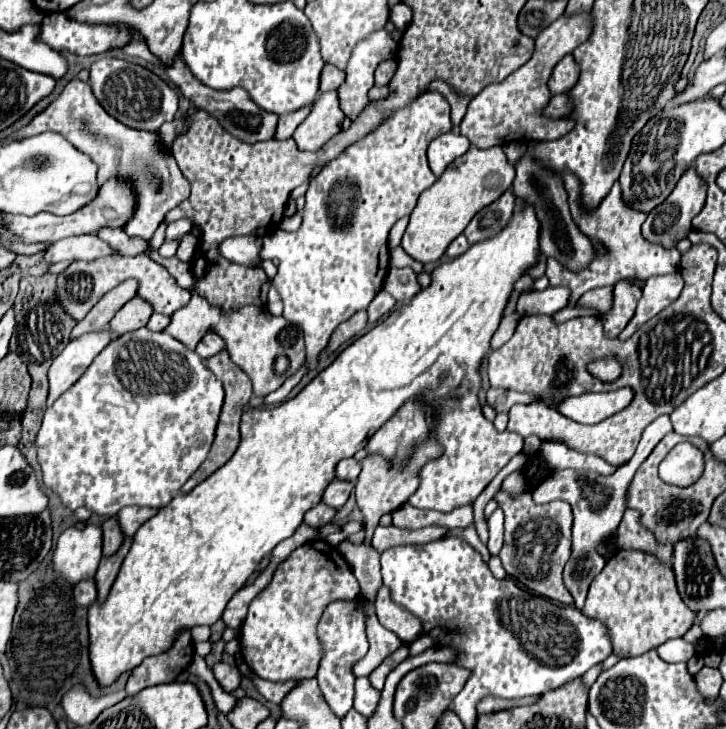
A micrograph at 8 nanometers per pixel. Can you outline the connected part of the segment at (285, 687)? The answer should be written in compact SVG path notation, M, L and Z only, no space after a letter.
M239 663L237 667L241 669L241 673L243 673L245 677L251 677L251 681L253 681L253 685L259 689L259 693L261 693L267 701L271 701L273 705L281 705L281 699L285 699L285 695L287 695L293 687L297 687L297 683L299 683L299 681L291 681L291 683L271 683L271 681L259 679L245 663Z

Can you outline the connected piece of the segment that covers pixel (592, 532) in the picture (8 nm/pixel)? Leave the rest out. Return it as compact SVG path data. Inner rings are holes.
M669 415L657 417L643 431L643 437L637 445L635 455L609 477L591 473L591 471L563 469L563 471L553 471L537 489L533 489L535 491L533 499L537 499L537 503L549 503L549 501L555 501L555 499L563 499L573 507L573 517L575 517L575 521L573 521L573 553L571 553L571 559L565 565L563 579L565 579L565 587L569 589L569 593L575 599L577 609L583 607L591 581L595 579L595 575L601 573L601 569L605 565L605 559L595 551L595 547L599 543L605 543L609 537L613 537L615 529L621 523L621 515L627 509L627 493L629 493L629 485L631 485L631 479L633 479L635 471L649 457L649 453L663 439L663 435L667 435L669 431L673 431Z

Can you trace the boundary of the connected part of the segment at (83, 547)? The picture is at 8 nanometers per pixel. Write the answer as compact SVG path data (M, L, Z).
M87 523L85 529L69 527L57 541L53 553L53 569L71 585L95 575L101 561L103 531L101 525Z

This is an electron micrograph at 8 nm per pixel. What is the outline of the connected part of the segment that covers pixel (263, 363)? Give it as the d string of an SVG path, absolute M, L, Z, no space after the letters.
M103 228L97 235L104 240L109 241L109 245L117 250L122 255L136 256L149 251L149 255L153 261L161 263L171 275L173 279L185 287L187 291L191 291L191 301L175 311L171 315L171 323L165 329L169 335L173 335L175 339L179 339L183 345L195 349L199 339L209 333L215 331L219 337L223 337L223 341L227 343L227 351L231 355L231 359L249 375L251 383L253 383L253 393L259 397L269 395L271 391L279 389L281 383L291 377L299 365L305 361L305 343L303 343L303 335L301 335L301 327L289 323L283 317L273 317L267 309L263 307L253 307L253 305L245 305L239 307L231 313L219 309L219 307L211 307L201 295L197 295L197 291L193 291L193 273L191 267L183 261L179 261L177 257L173 259L165 259L161 257L157 251L149 249L147 241L141 238L130 238L124 228Z

